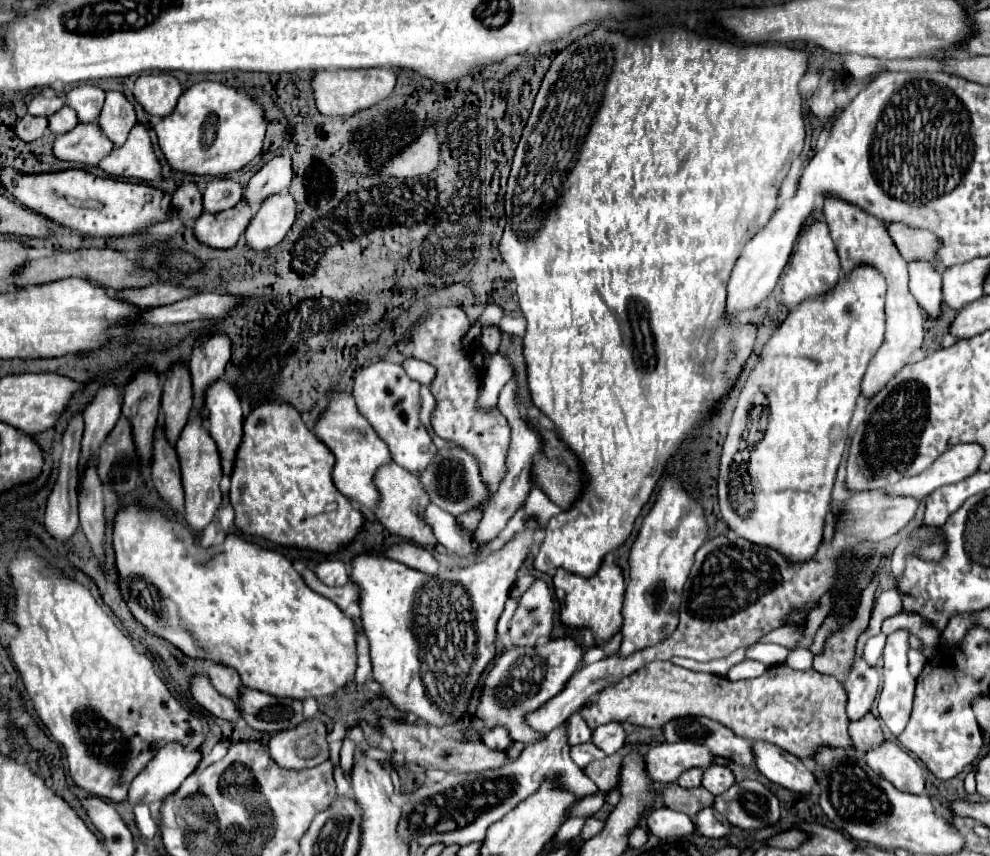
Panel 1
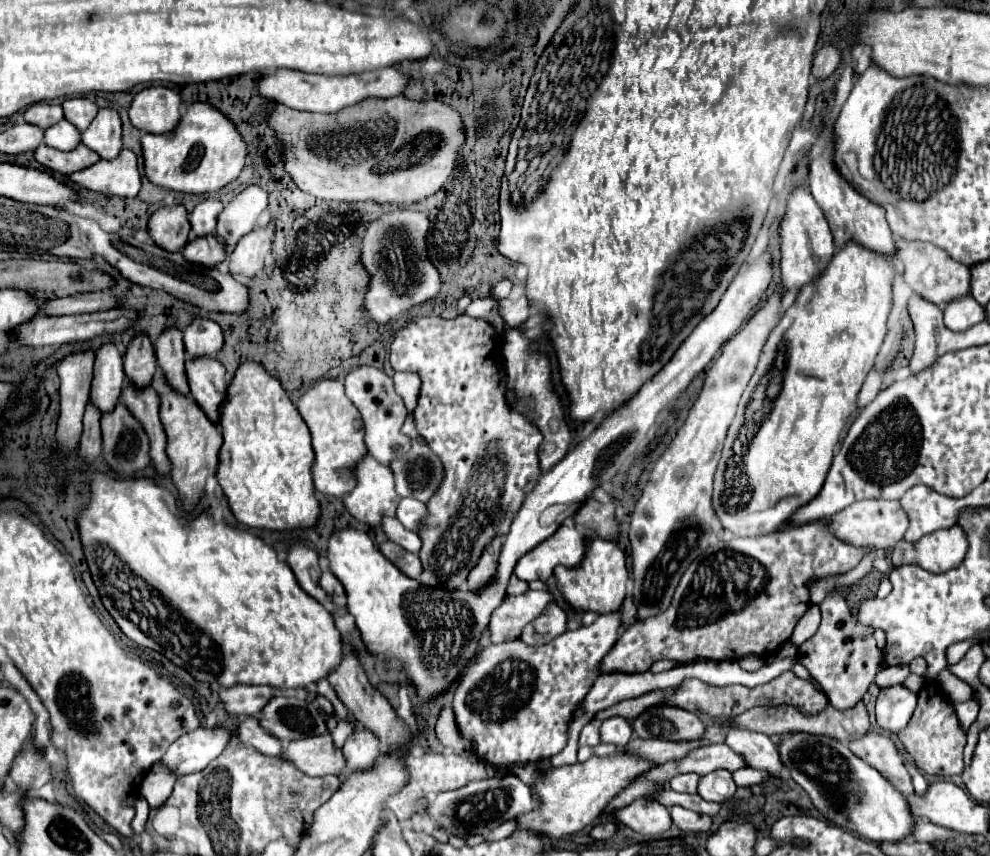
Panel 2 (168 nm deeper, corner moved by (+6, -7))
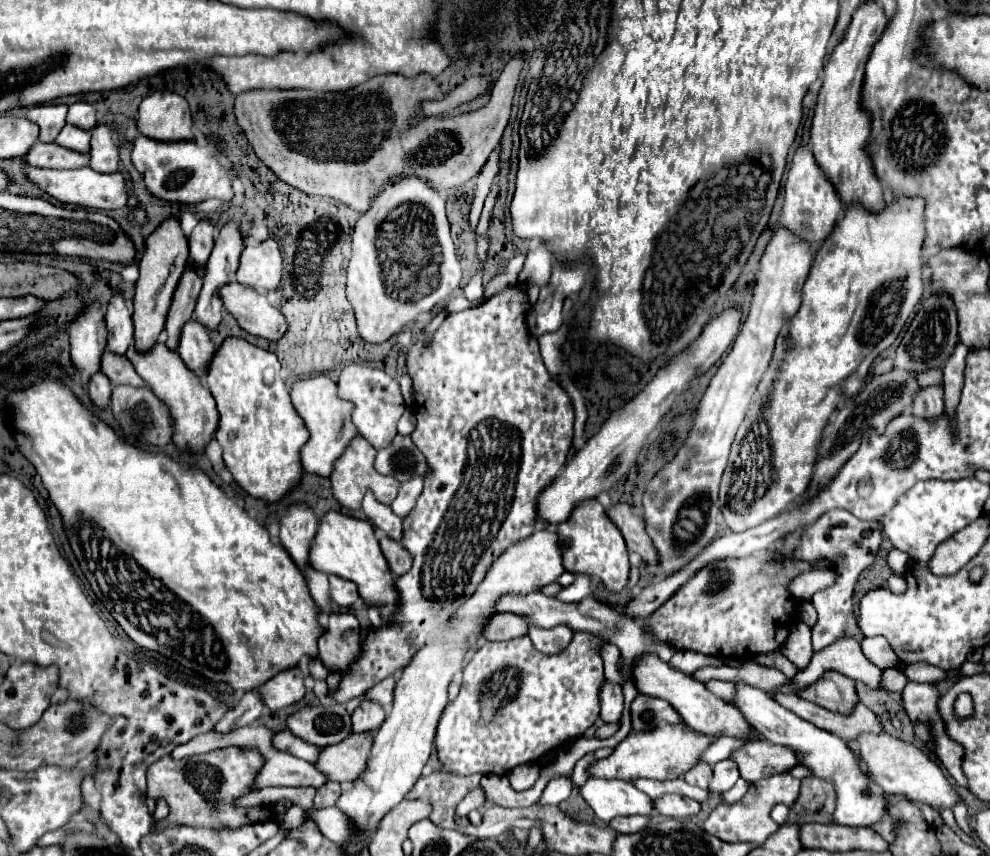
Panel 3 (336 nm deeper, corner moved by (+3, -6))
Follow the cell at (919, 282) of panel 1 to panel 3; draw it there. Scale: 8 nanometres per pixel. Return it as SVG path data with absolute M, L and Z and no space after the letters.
M921 388L921 392L917 392L917 404L913 404L913 414L923 420L939 418L943 414L943 388Z

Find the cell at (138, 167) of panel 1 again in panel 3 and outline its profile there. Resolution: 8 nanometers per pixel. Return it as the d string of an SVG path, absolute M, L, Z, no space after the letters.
M25 164L25 176L45 194L59 200L61 204L75 204L81 208L95 208L95 210L115 210L127 206L127 192L125 180L121 172L117 174L99 174L89 166L77 170L47 170L47 168L33 168Z

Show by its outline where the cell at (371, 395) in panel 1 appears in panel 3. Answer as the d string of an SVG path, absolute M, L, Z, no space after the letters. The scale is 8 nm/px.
M359 364L345 366L337 380L337 394L339 398L353 402L353 412L351 412L353 424L357 426L363 438L367 438L375 448L383 448L385 444L389 444L389 440L397 434L397 420L405 410L399 384L391 376L371 366L359 366Z

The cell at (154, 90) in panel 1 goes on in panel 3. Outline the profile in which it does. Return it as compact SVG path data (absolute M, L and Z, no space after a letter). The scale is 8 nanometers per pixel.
M153 92L139 106L137 128L143 136L159 142L193 140L189 104L175 92Z

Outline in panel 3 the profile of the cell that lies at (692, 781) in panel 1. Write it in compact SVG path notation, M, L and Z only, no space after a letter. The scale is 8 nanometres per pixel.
M701 762L697 764L697 768L691 768L687 774L685 774L685 780L689 784L695 784L699 788L707 788L709 786L709 780L711 780L711 766L707 762Z

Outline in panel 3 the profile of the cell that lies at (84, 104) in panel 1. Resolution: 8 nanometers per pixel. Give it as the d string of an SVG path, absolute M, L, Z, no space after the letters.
M87 102L71 104L69 112L67 112L67 124L73 124L73 126L83 128L83 130L91 130L97 124L95 108L91 104L87 104Z

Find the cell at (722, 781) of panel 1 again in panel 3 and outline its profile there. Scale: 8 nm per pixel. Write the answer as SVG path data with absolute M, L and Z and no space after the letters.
M721 760L713 766L713 778L709 784L711 792L727 792L729 788L733 788L733 784L739 780L739 768L735 764L735 760Z

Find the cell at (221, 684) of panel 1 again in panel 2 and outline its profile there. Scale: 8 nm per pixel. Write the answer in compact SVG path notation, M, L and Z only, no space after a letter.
M234 685L218 691L220 701L226 711L236 717L254 717L260 713L262 705L272 697L272 689L266 687L250 687L250 685Z

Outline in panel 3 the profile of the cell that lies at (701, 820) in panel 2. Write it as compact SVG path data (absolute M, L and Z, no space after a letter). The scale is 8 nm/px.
M663 794L661 798L653 800L653 808L659 814L671 816L671 818L689 818L701 810L699 802L685 796L677 796L677 794Z

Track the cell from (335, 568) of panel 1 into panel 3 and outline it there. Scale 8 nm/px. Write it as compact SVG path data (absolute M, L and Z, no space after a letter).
M329 576L329 594L331 594L331 600L341 608L349 608L359 600L357 586L339 576Z

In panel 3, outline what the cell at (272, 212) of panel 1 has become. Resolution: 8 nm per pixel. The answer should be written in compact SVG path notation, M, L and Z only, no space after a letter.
M265 240L259 246L247 246L241 254L237 282L255 290L275 290L281 282L283 258L275 240Z

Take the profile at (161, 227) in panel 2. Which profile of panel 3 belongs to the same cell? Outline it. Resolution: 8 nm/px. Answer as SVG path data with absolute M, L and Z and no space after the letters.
M175 218L165 220L149 238L147 238L147 248L137 262L139 266L139 280L135 282L135 312L133 312L133 322L135 322L135 346L139 350L149 350L159 338L159 332L165 328L165 318L173 300L173 292L179 284L181 274L187 268L187 258L189 258L189 248L187 248L187 238L181 232L181 226Z

